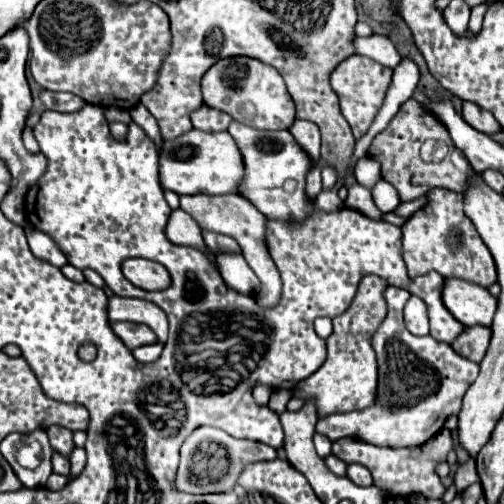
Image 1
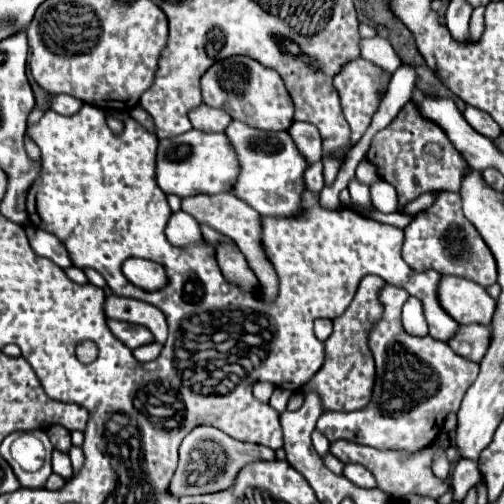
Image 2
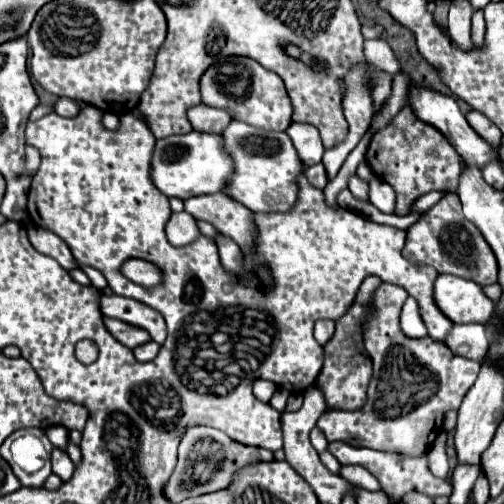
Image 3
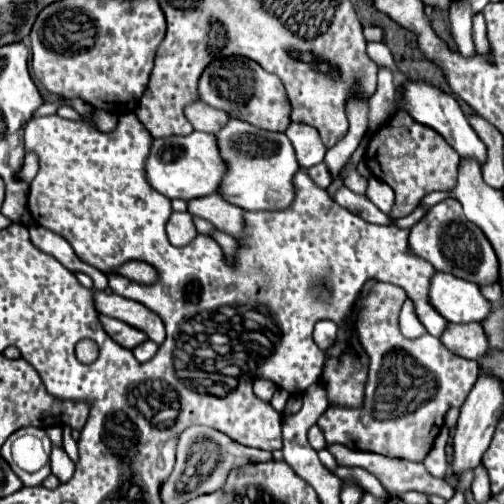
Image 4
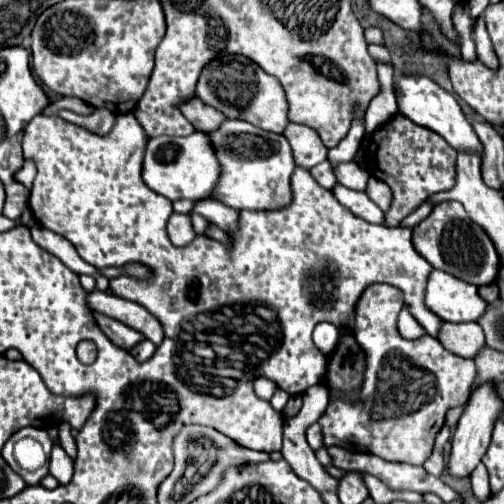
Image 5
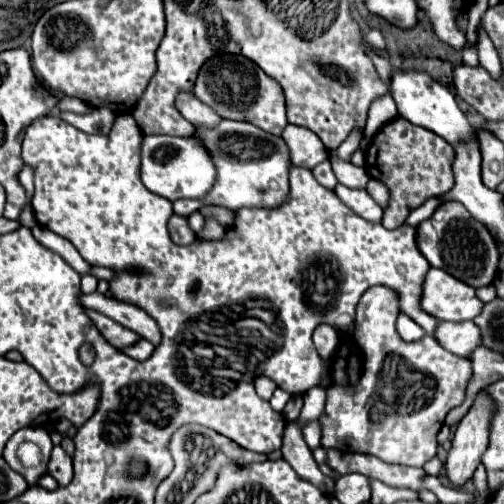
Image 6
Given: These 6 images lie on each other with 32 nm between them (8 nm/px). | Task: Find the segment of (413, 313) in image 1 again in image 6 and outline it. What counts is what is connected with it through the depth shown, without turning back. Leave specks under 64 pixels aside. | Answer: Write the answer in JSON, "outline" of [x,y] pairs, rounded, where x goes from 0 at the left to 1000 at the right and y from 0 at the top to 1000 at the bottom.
{"outline":[[[802,619],[790,627],[790,639],[786,639],[786,651],[790,651],[790,663],[806,675],[806,679],[821,679],[821,675],[833,675],[845,659],[841,651],[833,651],[813,627],[806,627]]]}

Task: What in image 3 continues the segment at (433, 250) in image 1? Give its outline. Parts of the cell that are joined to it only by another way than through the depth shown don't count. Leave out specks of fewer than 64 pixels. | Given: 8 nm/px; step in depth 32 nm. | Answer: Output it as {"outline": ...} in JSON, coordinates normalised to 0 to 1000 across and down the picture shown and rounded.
{"outline":[[[889,381],[873,393],[869,405],[861,405],[853,417],[845,417],[810,456],[806,456],[806,488],[802,488],[802,512],[829,524],[829,528],[857,528],[865,532],[865,540],[873,544],[897,544],[897,548],[913,548],[925,556],[937,556],[952,567],[972,567],[984,560],[988,552],[988,524],[980,512],[980,500],[972,496],[972,488],[964,484],[964,476],[956,472],[952,456],[929,440],[917,425],[917,405],[909,397],[905,385]]]}

